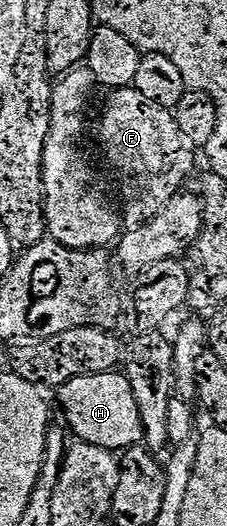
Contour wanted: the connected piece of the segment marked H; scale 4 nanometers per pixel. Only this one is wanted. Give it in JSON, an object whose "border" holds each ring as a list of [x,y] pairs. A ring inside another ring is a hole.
{"border":[[[125,372],[93,373],[87,377],[77,377],[61,386],[57,393],[62,400],[62,409],[66,412],[66,421],[77,440],[111,451],[135,448],[143,440],[136,395],[132,395],[130,380],[126,378]]]}

